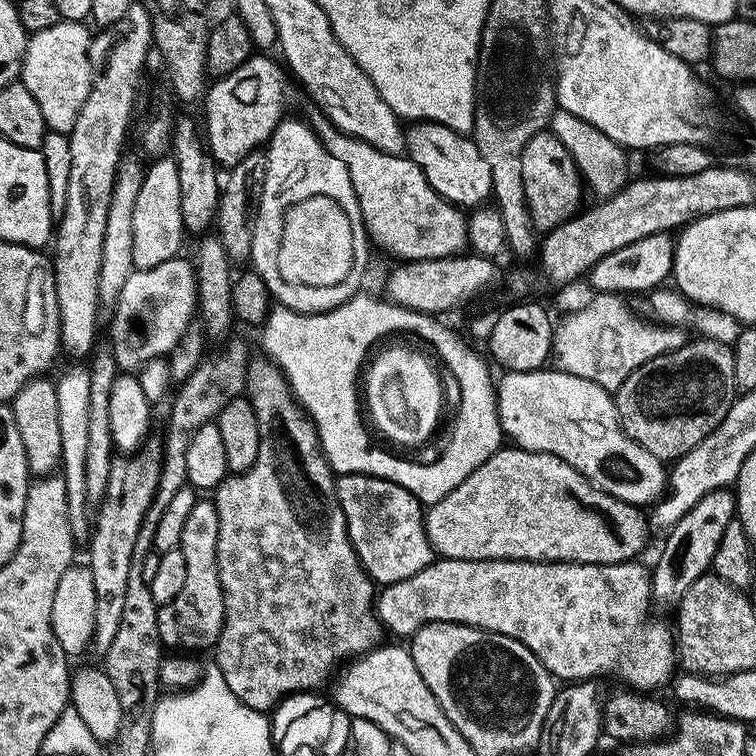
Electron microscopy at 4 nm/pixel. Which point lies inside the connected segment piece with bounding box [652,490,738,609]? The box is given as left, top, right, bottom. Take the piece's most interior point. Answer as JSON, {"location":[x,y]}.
{"location":[690,553]}

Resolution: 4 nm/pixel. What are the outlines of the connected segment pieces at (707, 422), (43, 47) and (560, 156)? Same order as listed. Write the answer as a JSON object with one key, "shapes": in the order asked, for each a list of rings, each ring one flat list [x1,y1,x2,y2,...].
{"shapes":[[[693,339,676,352,666,353,646,362,644,368,634,370,630,374,614,396,625,434,634,442,638,442,638,446,654,454,654,458,665,462,675,462,690,454,690,450,702,446,702,442,706,442,706,438,710,438,710,434,714,434,718,426,722,426,726,414,730,414,738,396,734,374,735,361,736,353,729,345,727,348,716,340]],[[61,22,52,29,33,35,28,41,22,83,38,101,49,132,71,136,74,126,78,126,82,106,86,106,94,79,90,58,94,36,88,33,88,28,87,23]],[[541,134,526,146,526,154,522,154,522,183,526,185,526,202,537,233,547,234,561,228,581,211,586,185,574,158,570,158,566,146,554,135]]]}

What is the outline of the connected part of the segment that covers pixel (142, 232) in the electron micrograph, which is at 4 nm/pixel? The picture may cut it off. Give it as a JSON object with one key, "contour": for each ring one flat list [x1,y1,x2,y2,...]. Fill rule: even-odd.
{"contour":[[160,158,143,177,144,185,138,194,137,206,134,208,134,266,136,270,154,270,166,262,181,255,180,247,186,241,184,219,182,218,182,182,178,182,178,166,171,158]]}

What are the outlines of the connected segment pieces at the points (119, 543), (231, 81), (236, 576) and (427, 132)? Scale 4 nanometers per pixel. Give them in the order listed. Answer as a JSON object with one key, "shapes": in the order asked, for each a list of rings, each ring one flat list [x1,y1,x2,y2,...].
{"shapes":[[[159,443,151,444,135,454,124,454,113,459,108,495,99,505,100,518,97,524,95,521,94,535,90,540,90,567,94,574,94,590,98,594,94,648,100,654,106,654,110,646,114,646,114,638,118,638,118,629,122,627,122,614,126,611,126,589,130,586,130,566,134,566,134,546,138,546,142,522,146,522,146,514,158,494,162,478,164,450]],[[257,55,255,58,249,60,246,66,242,66,242,70,217,79,206,93,206,109,208,108,206,144,210,149,210,155,213,161,221,169,231,170,236,168,238,162,242,162,252,152,261,151,269,143,276,128,286,119,286,113,284,111,288,108,289,73,279,63,276,65,274,61,267,60,264,56,267,55]],[[267,358,253,359,248,367,247,395,254,406,254,414,258,414,258,430,262,433,262,447,258,450,258,462,248,472,229,475,228,479,216,489,214,503,218,510,218,574,222,578,222,590,226,598,226,622,222,630,222,638,214,649,214,664,222,670,222,678,226,678,226,686,234,690,234,698,238,698,250,710,272,714,285,699,300,693,315,693,327,682,335,670,336,664,347,665,358,660,369,652,381,647,386,629,376,614,378,585,371,580,367,570,362,566,354,546,350,542,350,534,346,526,346,514,338,502,336,493,337,473,324,456,324,448,320,444,320,432,312,417,304,411,299,400,292,392,284,372,277,364]],[[416,122,407,129,407,155,426,174,426,182,439,196,461,210,476,210,493,199,490,166,471,135,455,132,441,124]]]}

